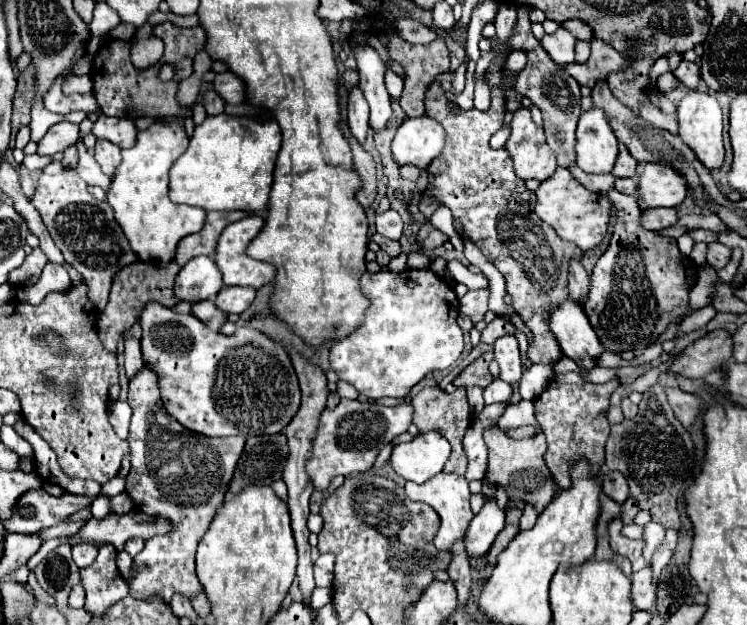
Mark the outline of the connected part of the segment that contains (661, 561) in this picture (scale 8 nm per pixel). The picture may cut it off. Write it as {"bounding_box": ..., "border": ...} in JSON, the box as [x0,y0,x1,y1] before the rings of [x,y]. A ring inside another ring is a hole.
{"bounding_box":[651,531,677,581],"border":[[[667,531],[663,543],[655,549],[653,553],[653,559],[651,559],[651,569],[653,569],[653,581],[657,581],[661,569],[669,563],[671,555],[673,555],[673,549],[677,545],[677,531]]]}

